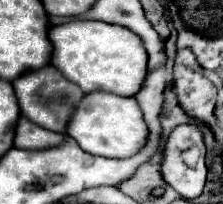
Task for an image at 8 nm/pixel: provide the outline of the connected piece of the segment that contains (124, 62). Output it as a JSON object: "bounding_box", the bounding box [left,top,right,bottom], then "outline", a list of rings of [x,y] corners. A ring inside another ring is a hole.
{"bounding_box":[50,21,146,97],"outline":[[[72,21],[52,27],[50,41],[54,47],[52,63],[84,93],[110,91],[134,97],[142,89],[142,81],[146,79],[146,49],[142,49],[142,39],[134,31],[98,21]]]}

